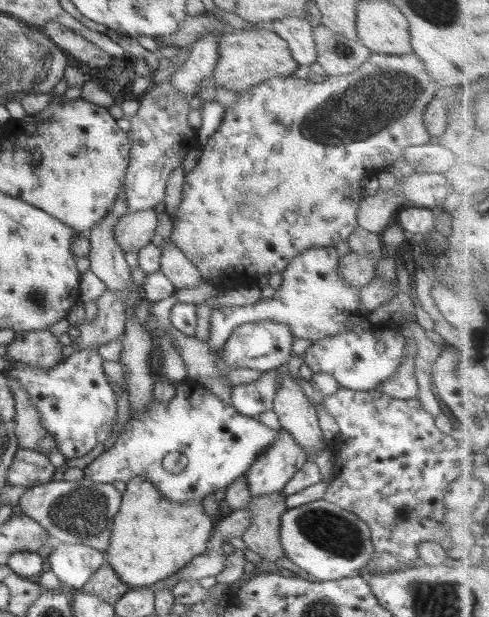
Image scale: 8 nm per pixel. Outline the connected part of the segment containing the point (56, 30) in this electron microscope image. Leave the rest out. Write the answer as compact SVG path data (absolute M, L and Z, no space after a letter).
M45 22L41 30L67 55L74 56L76 60L80 60L80 62L88 64L92 68L109 66L114 58L111 54L100 50L83 36L76 34L72 29L62 26L59 22Z

